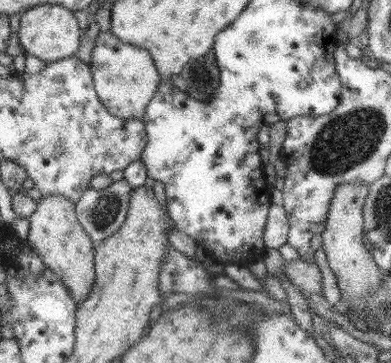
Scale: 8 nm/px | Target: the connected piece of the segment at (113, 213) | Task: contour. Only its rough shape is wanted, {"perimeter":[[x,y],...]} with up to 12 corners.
{"perimeter":[[125,180],[88,187],[76,216],[96,247],[125,221]]}

